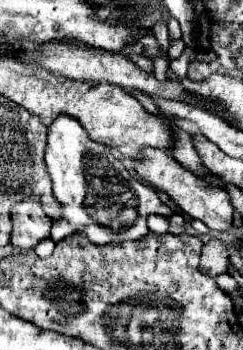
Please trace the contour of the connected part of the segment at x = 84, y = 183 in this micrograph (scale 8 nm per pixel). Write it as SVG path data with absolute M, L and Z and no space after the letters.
M62 115L48 127L46 165L52 179L52 195L62 205L52 225L52 239L56 243L74 233L84 233L94 245L138 241L146 237L146 217L150 213L170 213L154 189L126 171L126 167L110 155L106 145L94 143L72 117Z

